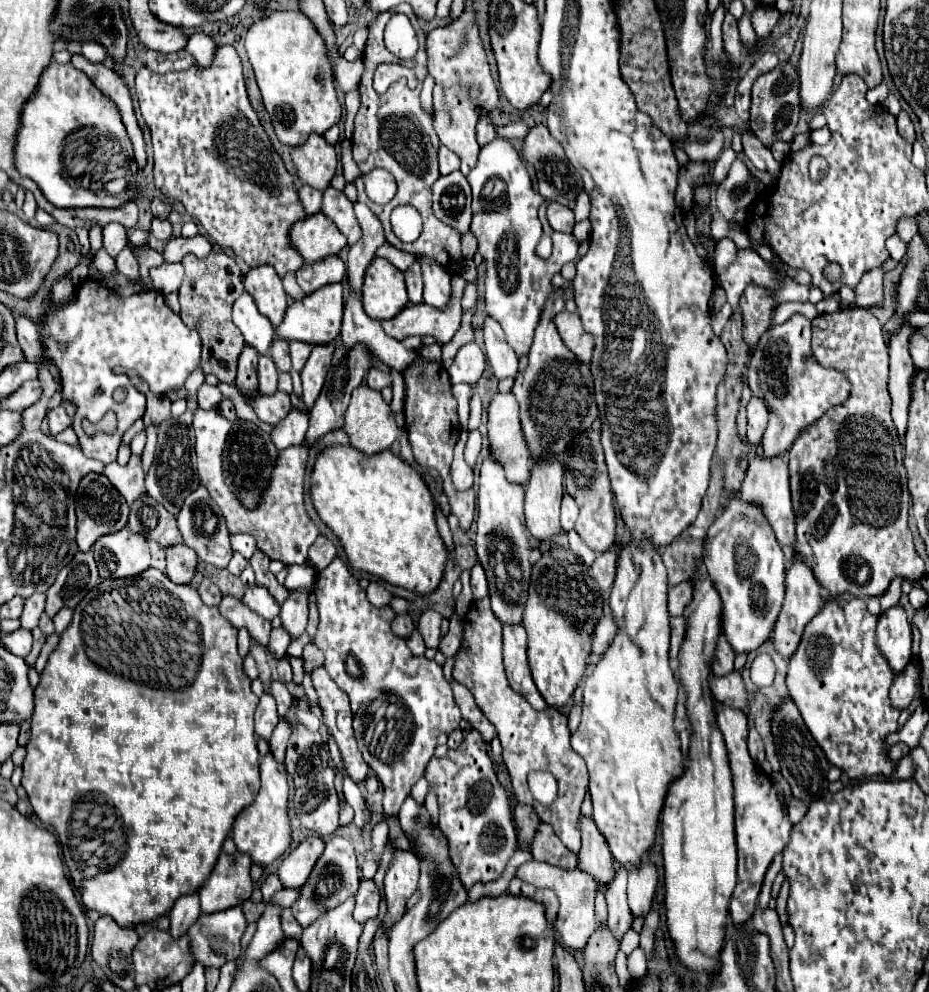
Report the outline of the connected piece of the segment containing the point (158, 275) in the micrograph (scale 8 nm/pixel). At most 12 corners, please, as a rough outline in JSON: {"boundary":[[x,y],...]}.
{"boundary":[[163,262],[149,270],[153,290],[177,292],[183,266]]}

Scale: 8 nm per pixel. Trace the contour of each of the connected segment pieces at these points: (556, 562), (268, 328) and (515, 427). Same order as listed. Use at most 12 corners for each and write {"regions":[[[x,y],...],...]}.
{"regions":[[[563,546],[533,566],[523,612],[549,706],[577,688],[603,592]],[[243,292],[233,306],[233,322],[245,342],[265,354],[275,328]],[[513,394],[489,404],[489,446],[511,482],[529,480]]]}

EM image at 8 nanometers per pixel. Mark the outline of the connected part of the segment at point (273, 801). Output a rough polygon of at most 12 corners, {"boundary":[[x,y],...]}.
{"boundary":[[261,756],[261,788],[235,818],[239,852],[267,866],[289,846],[285,764]]}

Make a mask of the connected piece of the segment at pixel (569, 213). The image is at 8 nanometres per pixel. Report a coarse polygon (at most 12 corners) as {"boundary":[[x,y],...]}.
{"boundary":[[549,202],[547,222],[555,232],[571,232],[573,210]]}

